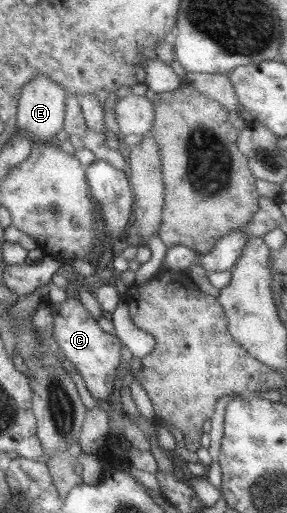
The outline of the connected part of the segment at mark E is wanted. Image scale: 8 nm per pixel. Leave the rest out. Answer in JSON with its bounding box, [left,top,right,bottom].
[16,75,66,143]

